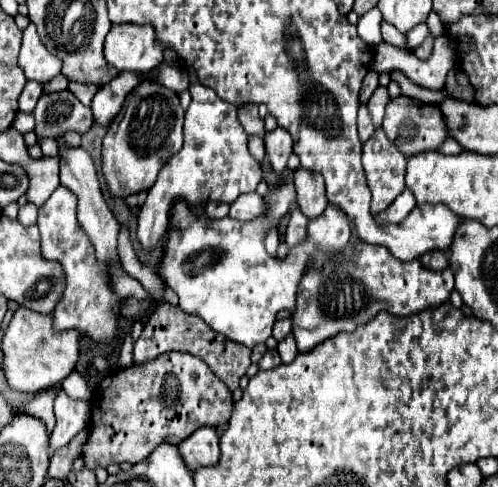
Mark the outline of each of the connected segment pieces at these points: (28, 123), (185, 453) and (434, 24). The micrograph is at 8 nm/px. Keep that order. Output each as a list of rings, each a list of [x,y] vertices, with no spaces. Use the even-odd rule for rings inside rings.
[[[18,112],[13,121],[12,127],[22,134],[33,131],[35,129],[33,113],[31,113],[31,115],[21,115],[21,113]]]
[[[201,427],[197,433],[187,437],[177,445],[179,455],[183,457],[185,465],[195,471],[205,465],[215,465],[219,461],[219,435],[213,427]]]
[[[434,11],[428,15],[426,24],[428,25],[433,38],[441,36],[445,32],[445,28],[443,27],[439,16]]]

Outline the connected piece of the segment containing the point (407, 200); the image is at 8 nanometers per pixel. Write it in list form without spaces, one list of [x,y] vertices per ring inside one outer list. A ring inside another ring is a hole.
[[[405,189],[405,191],[393,201],[393,205],[389,205],[389,209],[385,209],[385,211],[381,211],[381,213],[377,215],[377,221],[379,221],[379,223],[401,223],[415,205],[417,205],[417,201],[415,201],[413,193],[411,193],[409,189]]]

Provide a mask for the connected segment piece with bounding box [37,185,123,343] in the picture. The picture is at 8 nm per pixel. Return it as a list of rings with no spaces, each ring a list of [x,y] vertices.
[[[59,185],[53,195],[39,207],[37,227],[41,233],[41,255],[63,267],[65,291],[53,309],[53,327],[57,331],[77,329],[93,343],[113,343],[119,335],[119,315],[123,299],[109,287],[109,273],[99,265],[95,247],[77,221],[77,197]]]

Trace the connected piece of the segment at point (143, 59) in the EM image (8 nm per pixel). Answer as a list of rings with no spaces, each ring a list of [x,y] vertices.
[[[113,25],[105,39],[105,59],[117,71],[153,71],[163,57],[153,37],[151,25]]]

